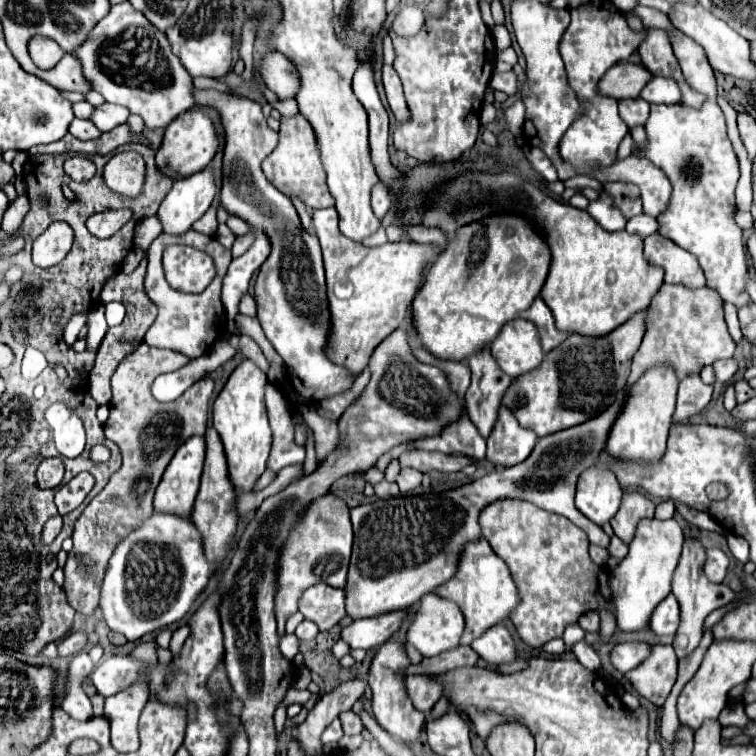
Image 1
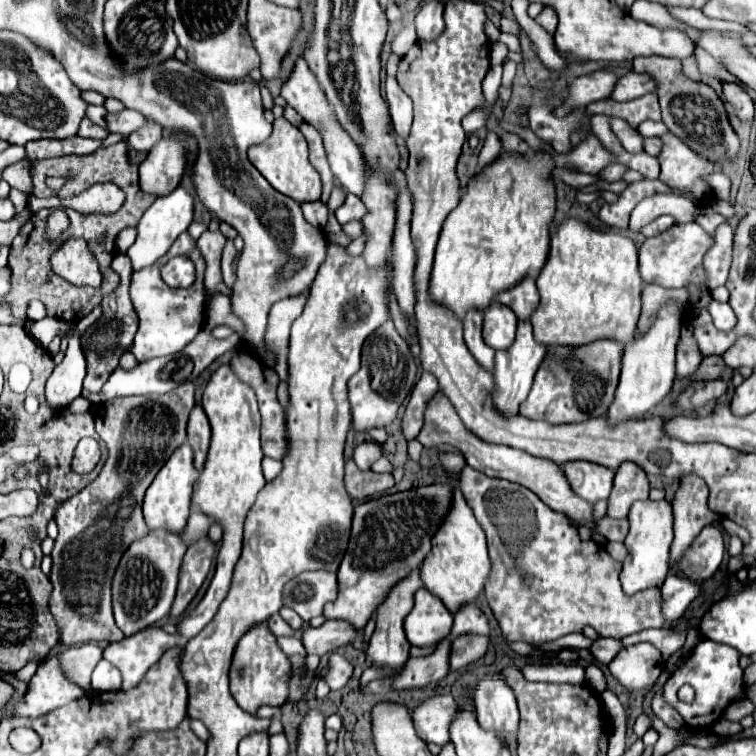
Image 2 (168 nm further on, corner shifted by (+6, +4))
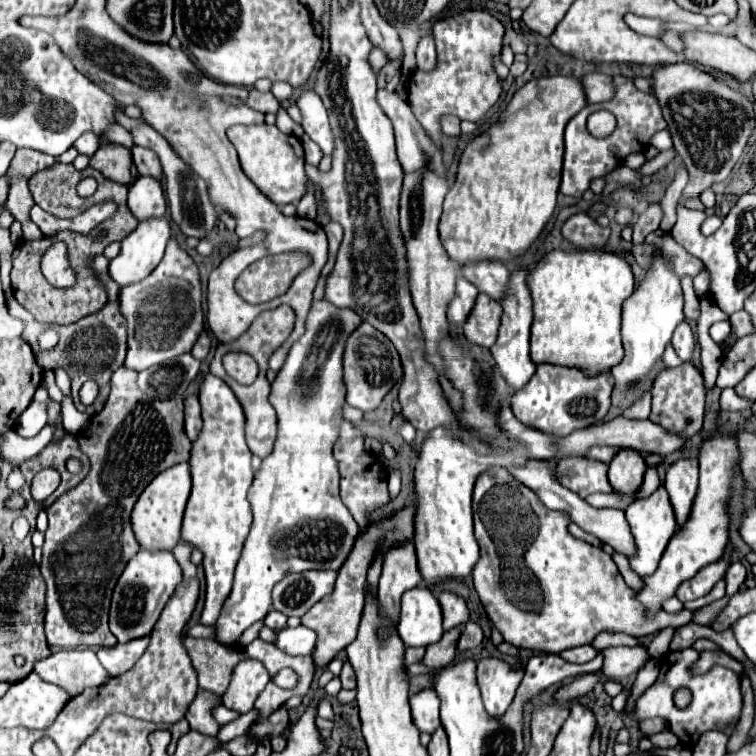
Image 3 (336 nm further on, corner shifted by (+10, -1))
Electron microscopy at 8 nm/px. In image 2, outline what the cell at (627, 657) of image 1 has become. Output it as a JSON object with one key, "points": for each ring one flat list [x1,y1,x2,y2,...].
{"points":[[599,637,595,643,591,643,589,647,589,653,603,665,609,665,609,661,619,653,621,645,617,639,603,639]]}

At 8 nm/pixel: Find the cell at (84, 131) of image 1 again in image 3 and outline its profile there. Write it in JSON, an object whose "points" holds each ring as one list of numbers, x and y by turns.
{"points":[[85,132,83,136,77,138,75,142,75,148,79,150,79,154,87,154,87,156,93,156,99,148,99,138,93,134,93,132]]}

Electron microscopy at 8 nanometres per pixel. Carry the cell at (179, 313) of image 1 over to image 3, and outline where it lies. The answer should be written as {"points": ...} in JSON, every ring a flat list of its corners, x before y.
{"points":[[175,238,169,240,159,266,139,282,133,282,119,292,119,306,129,322,129,342,125,366,131,370,147,370,181,352,189,352,203,330,203,292,199,270,193,258,179,246]]}

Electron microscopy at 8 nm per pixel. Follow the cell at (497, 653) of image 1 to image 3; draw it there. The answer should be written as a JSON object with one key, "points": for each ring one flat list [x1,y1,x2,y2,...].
{"points":[[441,592,439,594,439,604,443,608,443,628,451,630,461,624,467,624,471,620,467,604,461,596,455,596,451,592]]}

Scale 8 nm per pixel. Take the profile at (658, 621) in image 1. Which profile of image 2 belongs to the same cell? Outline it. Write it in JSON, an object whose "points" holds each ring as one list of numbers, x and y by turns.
{"points":[[671,573,661,587,665,619,669,623,675,623,675,619,681,619,683,611,701,593,701,589,703,589,703,581,693,581]]}

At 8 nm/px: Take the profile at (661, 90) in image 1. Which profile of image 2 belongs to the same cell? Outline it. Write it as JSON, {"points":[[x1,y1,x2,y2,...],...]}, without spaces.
{"points":[[629,73,625,77,619,77,619,81,615,83,615,89,611,91,611,99,615,101,631,101,637,99,639,95,645,95,649,91,657,91,653,79,647,79,647,75,639,75,639,73]]}

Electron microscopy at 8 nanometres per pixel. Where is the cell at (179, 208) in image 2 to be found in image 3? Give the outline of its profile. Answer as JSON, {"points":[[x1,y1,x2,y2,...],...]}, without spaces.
{"points":[[149,218,121,242,121,252,109,264,111,278,119,284,131,284,149,276,161,262,165,246,171,238,171,222,163,218]]}

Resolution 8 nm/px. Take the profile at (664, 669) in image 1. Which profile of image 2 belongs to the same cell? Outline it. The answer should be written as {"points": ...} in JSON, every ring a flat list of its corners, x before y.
{"points":[[637,643,621,649,607,667,623,687,649,691,663,671,663,659,651,643]]}

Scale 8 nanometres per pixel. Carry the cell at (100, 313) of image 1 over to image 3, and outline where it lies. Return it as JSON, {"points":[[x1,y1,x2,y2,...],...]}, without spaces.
{"points":[[49,400,31,402,31,406,19,418,17,432,21,436,35,436,35,434,39,434,39,430,47,424,47,406,49,406]]}

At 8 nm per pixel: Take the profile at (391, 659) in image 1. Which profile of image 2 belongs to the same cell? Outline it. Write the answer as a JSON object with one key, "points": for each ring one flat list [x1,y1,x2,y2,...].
{"points":[[413,569,405,579,397,581,393,585,393,589,389,591,389,597,383,599,383,603,377,607,377,613,375,613,377,627,375,627,373,637,369,639,369,645,367,645,367,659,371,663,375,663,375,665,391,665,391,667,397,667,397,669,401,669,407,663,411,645,409,645,409,641,405,637,403,621,409,615,409,611,413,609,413,593,419,587,423,587,421,577,419,577,419,569]]}

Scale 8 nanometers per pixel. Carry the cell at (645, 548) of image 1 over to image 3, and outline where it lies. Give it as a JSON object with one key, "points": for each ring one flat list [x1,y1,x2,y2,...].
{"points":[[661,486,657,492,653,492,649,498,645,500,633,500,627,510,627,522,631,526,631,534,635,538,635,554,629,556,629,566,633,572,637,572,641,578,645,576,651,576,655,570,657,570,657,564,671,540,671,536,675,534,675,528,677,528,677,522,675,522,675,514,673,514,673,508,671,508,671,502,667,498,667,492,665,488]]}

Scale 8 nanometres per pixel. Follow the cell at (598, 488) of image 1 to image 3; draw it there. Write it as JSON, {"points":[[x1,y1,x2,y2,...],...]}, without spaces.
{"points":[[565,458,557,464,557,478,565,488,573,490,581,498,589,494,603,492,609,494,611,484,607,480,607,464,595,460,581,460,581,458]]}

